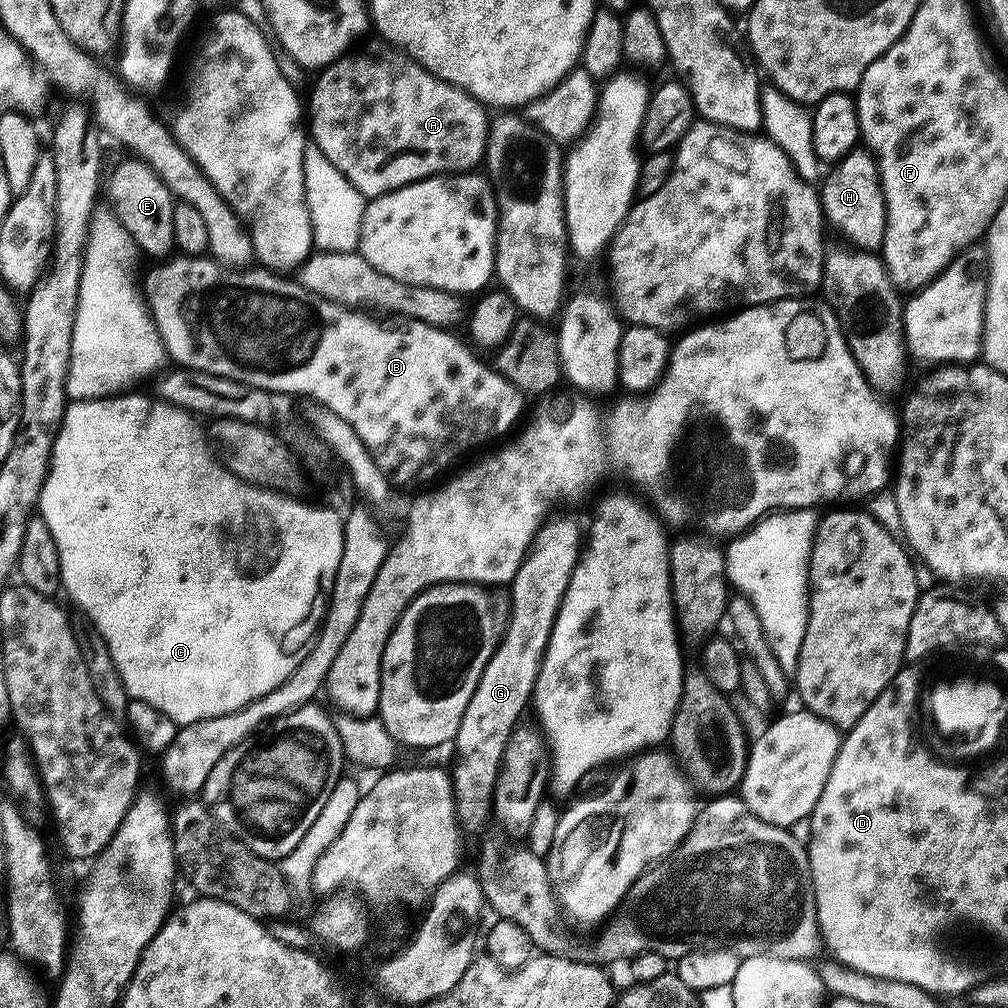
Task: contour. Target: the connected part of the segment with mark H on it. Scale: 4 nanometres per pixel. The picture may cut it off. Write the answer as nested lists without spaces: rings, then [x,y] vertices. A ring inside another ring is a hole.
[[[853,150],[835,165],[832,173],[825,175],[822,180],[824,189],[819,189],[820,206],[824,209],[824,219],[832,224],[849,240],[849,245],[860,250],[876,250],[884,242],[884,195],[880,190],[880,175],[876,171],[876,163],[871,153],[866,150]]]

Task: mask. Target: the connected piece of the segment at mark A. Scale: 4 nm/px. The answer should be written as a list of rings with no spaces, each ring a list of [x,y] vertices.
[[[391,47],[376,48],[373,52],[349,51],[347,54],[335,60],[333,64],[328,65],[319,73],[316,85],[312,88],[312,97],[306,100],[306,116],[312,119],[312,128],[310,124],[310,140],[315,144],[326,158],[345,176],[353,186],[365,198],[375,198],[385,196],[387,192],[393,192],[395,188],[401,188],[407,184],[413,184],[416,180],[425,180],[427,176],[438,176],[441,174],[459,174],[475,169],[483,161],[484,147],[487,144],[487,126],[490,122],[490,116],[487,116],[485,105],[472,97],[469,92],[464,92],[454,85],[448,84],[445,80],[439,80],[432,72],[428,72],[416,60],[411,60],[403,52]]]

